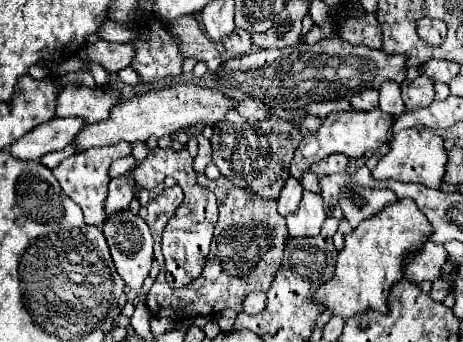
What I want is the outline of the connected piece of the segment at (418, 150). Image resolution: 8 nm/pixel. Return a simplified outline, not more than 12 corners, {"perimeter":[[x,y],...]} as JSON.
{"perimeter":[[402,129],[372,169],[438,189],[446,149],[430,129]]}

